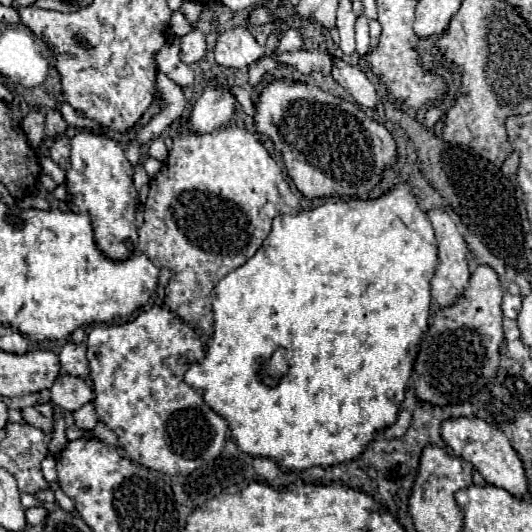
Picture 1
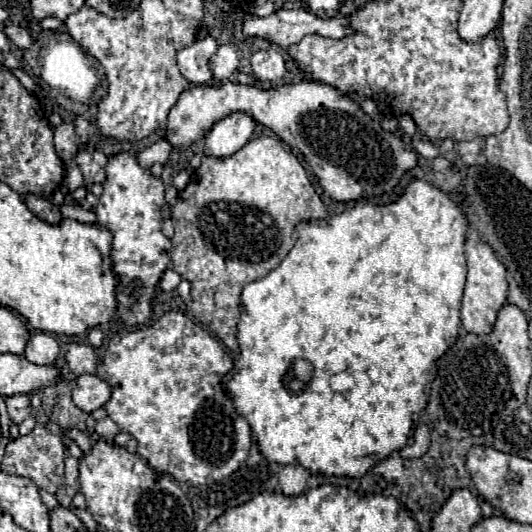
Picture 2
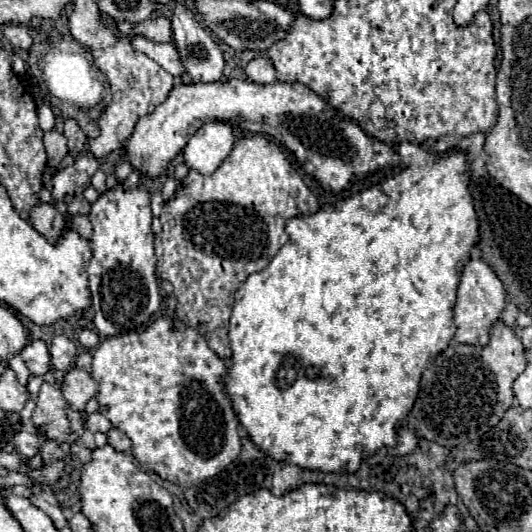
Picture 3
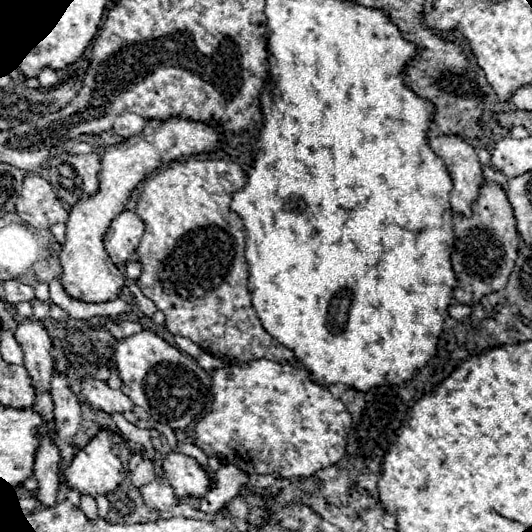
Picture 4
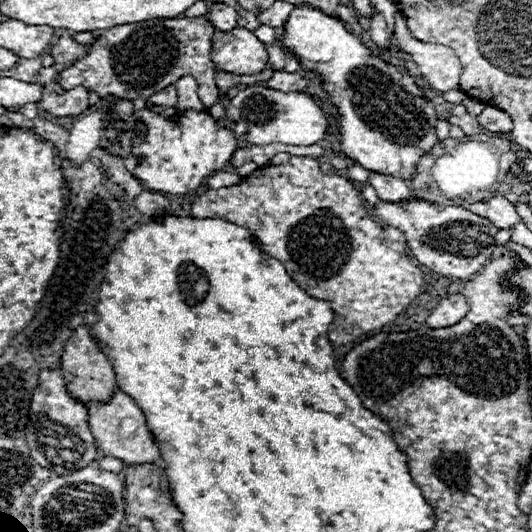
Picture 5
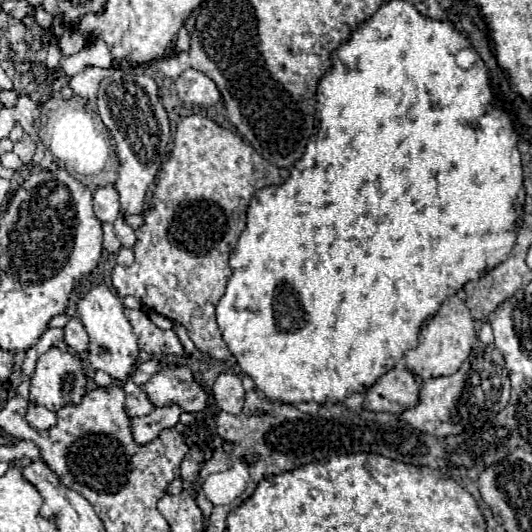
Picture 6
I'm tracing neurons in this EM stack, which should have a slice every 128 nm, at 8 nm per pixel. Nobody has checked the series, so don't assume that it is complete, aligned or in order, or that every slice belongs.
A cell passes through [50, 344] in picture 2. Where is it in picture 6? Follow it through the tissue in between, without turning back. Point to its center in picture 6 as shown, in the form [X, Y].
[37, 417]

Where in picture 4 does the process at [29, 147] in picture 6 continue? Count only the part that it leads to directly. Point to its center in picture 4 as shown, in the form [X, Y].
[16, 292]

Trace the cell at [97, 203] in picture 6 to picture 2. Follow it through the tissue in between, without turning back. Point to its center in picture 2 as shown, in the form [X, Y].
[227, 137]

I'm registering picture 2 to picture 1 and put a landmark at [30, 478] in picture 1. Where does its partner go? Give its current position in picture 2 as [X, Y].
[46, 480]

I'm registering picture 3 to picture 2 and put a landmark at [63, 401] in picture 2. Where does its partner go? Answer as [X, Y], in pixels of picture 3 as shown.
[50, 399]

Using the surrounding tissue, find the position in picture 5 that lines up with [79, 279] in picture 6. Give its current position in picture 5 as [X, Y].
[324, 119]

